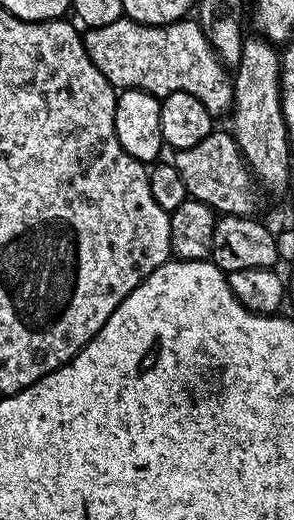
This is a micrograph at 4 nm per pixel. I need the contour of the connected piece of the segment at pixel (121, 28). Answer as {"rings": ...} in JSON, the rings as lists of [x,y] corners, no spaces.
{"rings":[[[124,16],[113,24],[88,29],[83,34],[83,47],[89,52],[89,60],[97,64],[101,76],[120,91],[143,90],[160,100],[173,92],[189,92],[205,104],[212,116],[226,115],[235,101],[232,75],[215,54],[198,21],[180,20],[164,26],[146,26]]]}

